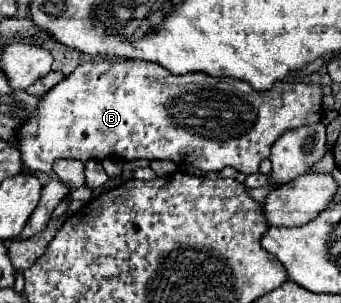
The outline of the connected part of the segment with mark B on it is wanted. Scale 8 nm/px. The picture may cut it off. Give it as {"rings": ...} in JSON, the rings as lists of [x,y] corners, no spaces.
{"rings":[[[126,58],[126,60],[92,60],[92,62],[84,62],[80,64],[70,76],[66,76],[60,84],[56,84],[50,92],[46,92],[42,96],[42,102],[40,102],[40,108],[36,110],[34,118],[28,120],[22,128],[20,128],[20,142],[16,144],[22,152],[22,162],[24,166],[28,166],[30,170],[34,172],[50,172],[52,170],[52,164],[54,160],[58,158],[74,158],[74,160],[82,160],[82,162],[88,162],[88,160],[102,160],[106,156],[118,156],[118,158],[124,158],[124,160],[136,160],[136,158],[148,158],[148,160],[174,160],[178,162],[178,156],[180,152],[186,154],[186,162],[190,162],[192,166],[200,168],[200,170],[216,170],[220,172],[222,168],[230,166],[242,174],[254,174],[258,172],[258,166],[262,160],[266,160],[270,156],[270,148],[272,144],[288,130],[294,130],[294,128],[302,128],[302,126],[308,126],[308,124],[316,124],[322,120],[322,86],[318,84],[304,84],[304,82],[296,82],[296,84],[290,84],[290,82],[276,82],[274,88],[266,90],[264,94],[258,94],[250,88],[250,84],[242,82],[242,80],[230,80],[230,82],[224,82],[226,78],[214,78],[214,76],[208,76],[208,74],[202,74],[202,72],[190,72],[190,74],[182,74],[182,76],[174,76],[174,74],[168,74],[166,68],[162,68],[160,64],[156,62],[142,62],[142,60],[132,60],[132,58]]]}

